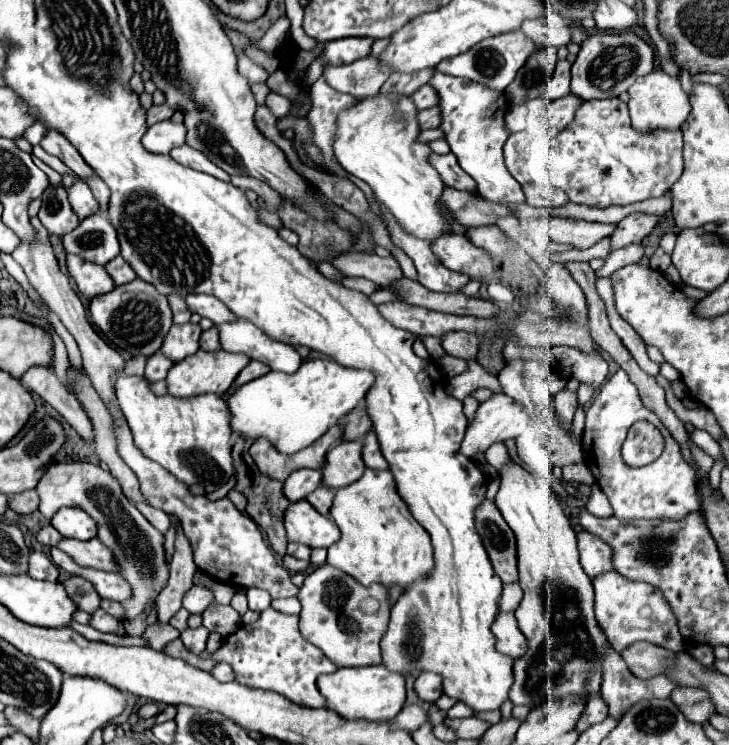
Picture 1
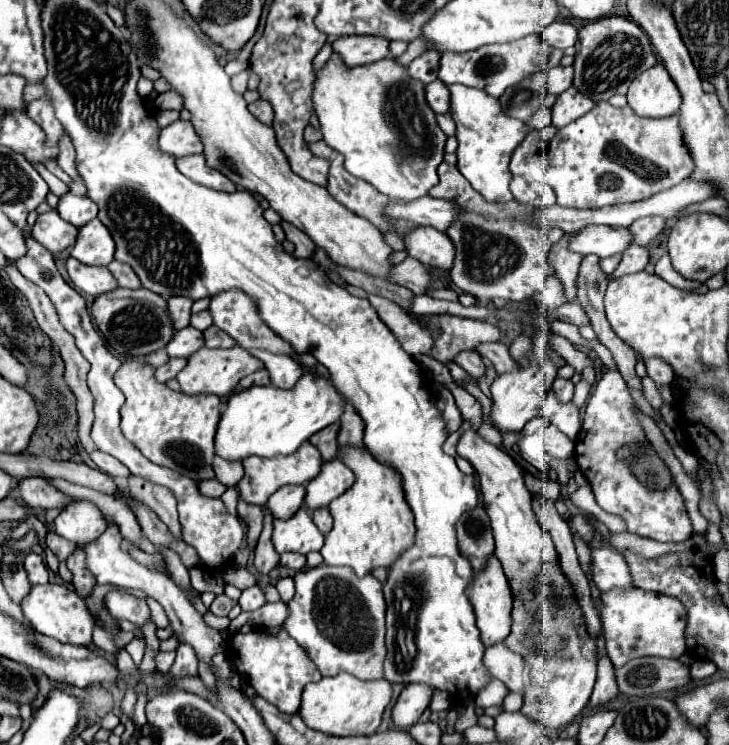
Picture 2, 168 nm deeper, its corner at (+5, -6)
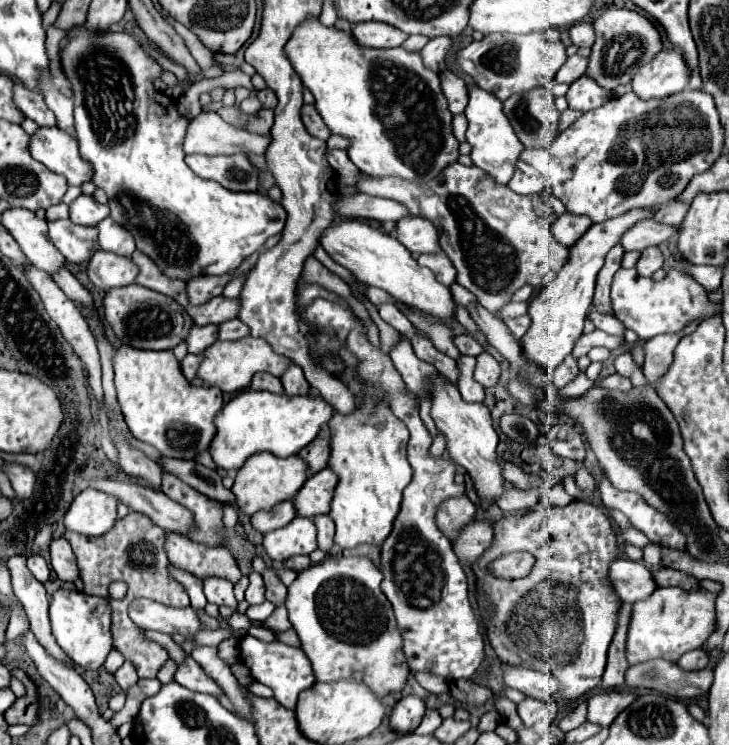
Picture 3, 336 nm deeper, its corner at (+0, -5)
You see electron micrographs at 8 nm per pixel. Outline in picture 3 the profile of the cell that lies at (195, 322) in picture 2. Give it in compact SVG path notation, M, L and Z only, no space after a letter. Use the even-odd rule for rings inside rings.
M242 275L242 277L238 277L238 279L234 279L234 281L230 281L226 287L224 287L224 297L228 297L228 299L236 299L238 297L238 293L240 293L240 287L242 287L242 281L246 279L246 275Z

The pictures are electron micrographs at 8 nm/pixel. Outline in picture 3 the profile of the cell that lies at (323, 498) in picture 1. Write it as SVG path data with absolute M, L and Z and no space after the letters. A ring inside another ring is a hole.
M316 515L314 525L318 529L318 547L322 551L330 551L334 545L334 521L330 519L330 515Z

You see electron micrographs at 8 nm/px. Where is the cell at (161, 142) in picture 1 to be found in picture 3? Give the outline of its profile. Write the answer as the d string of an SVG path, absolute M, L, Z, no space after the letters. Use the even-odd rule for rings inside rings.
M200 113L190 121L184 137L184 153L202 155L234 155L246 149L254 153L264 153L270 145L270 137L258 137L242 133L228 125L218 113Z

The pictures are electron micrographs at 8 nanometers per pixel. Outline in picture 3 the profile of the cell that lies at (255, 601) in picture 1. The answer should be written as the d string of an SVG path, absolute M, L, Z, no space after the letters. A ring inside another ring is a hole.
M252 571L248 577L250 577L250 585L246 589L246 601L250 605L264 603L266 597L264 597L264 581L262 581L262 575L256 573L256 571Z

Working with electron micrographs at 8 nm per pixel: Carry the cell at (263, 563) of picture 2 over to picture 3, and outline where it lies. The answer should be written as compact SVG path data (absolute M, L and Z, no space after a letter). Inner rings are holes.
M266 569L266 571L262 573L262 577L264 577L264 583L266 583L266 599L268 599L270 603L274 603L274 605L282 605L284 599L286 599L288 589L286 589L286 585L280 581L278 573L276 573L274 569Z

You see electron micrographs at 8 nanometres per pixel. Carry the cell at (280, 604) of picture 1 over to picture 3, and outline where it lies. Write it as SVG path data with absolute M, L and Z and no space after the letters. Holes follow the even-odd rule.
M264 601L264 603L260 603L260 605L250 605L248 607L248 611L246 611L246 615L250 617L250 619L254 619L254 621L266 621L272 613L274 613L274 603L270 603L270 601Z

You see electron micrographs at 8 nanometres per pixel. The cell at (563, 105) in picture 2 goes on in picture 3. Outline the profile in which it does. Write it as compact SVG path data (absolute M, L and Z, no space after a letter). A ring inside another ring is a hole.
M580 77L574 85L570 85L568 93L566 93L566 101L568 107L574 111L592 111L598 109L600 105L604 105L606 101L610 101L610 93L604 91L602 87L594 85L590 81L590 77Z

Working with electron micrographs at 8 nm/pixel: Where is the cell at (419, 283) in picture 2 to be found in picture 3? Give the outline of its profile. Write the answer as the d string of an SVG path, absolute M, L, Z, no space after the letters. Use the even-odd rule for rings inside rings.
M440 253L438 257L420 255L418 257L418 265L420 267L428 267L436 275L436 279L442 285L446 285L446 287L450 287L454 283L454 279L456 279L456 269L454 269L454 265L450 263L450 259L444 253Z

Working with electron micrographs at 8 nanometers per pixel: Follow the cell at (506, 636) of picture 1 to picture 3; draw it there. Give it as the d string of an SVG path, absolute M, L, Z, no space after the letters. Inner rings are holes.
M502 663L502 683L504 687L518 689L524 695L540 701L550 701L558 689L558 681L554 681L550 673L516 667L508 663Z

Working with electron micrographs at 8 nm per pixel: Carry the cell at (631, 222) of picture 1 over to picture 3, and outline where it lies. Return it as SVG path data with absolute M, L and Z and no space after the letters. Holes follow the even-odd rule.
M666 203L660 207L660 211L654 213L654 219L658 223L664 223L664 225L670 225L670 227L678 227L684 219L688 211L688 205L682 205L682 203Z

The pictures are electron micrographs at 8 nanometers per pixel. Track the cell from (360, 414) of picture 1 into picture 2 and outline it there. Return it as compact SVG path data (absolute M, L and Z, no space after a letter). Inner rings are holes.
M335 422L333 426L327 426L325 430L321 430L321 434L315 434L309 440L321 450L323 462L329 462L329 460L333 460L337 456L337 432L339 432L339 424Z

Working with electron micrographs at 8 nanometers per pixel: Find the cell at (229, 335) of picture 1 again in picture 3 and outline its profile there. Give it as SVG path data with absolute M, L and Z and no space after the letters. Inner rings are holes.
M290 363L288 369L280 375L280 381L284 385L286 395L306 395L310 391L310 385L308 385L302 369L294 363Z

